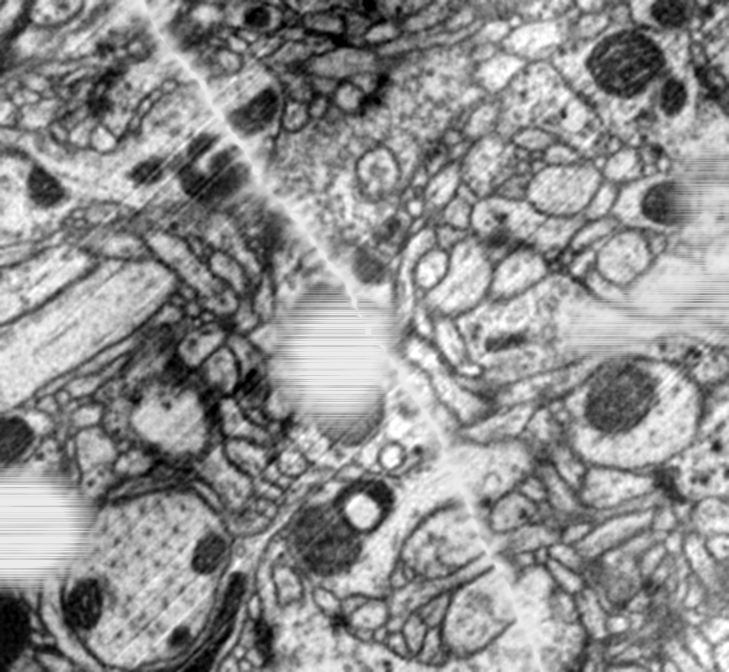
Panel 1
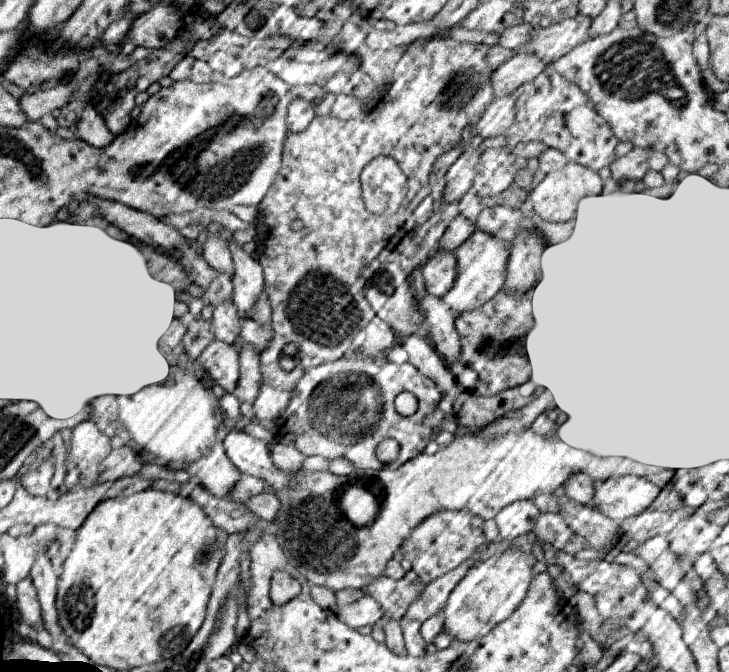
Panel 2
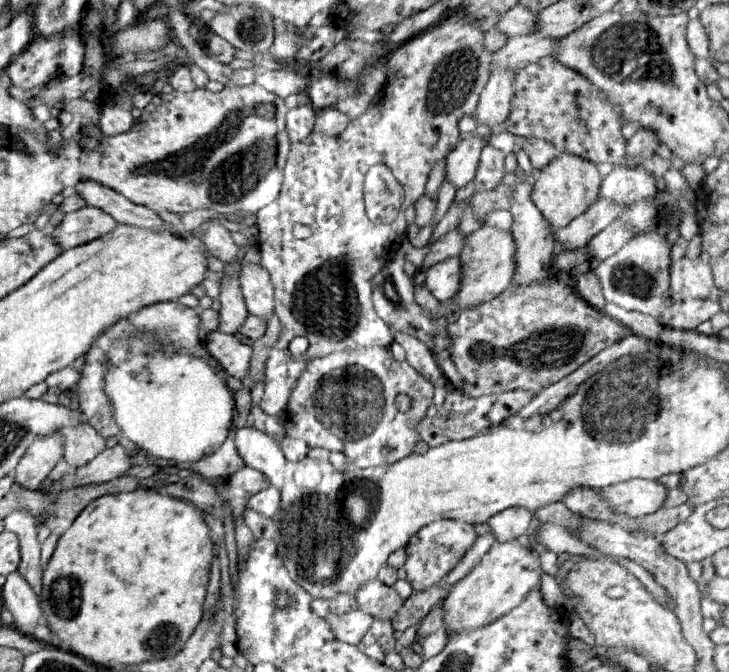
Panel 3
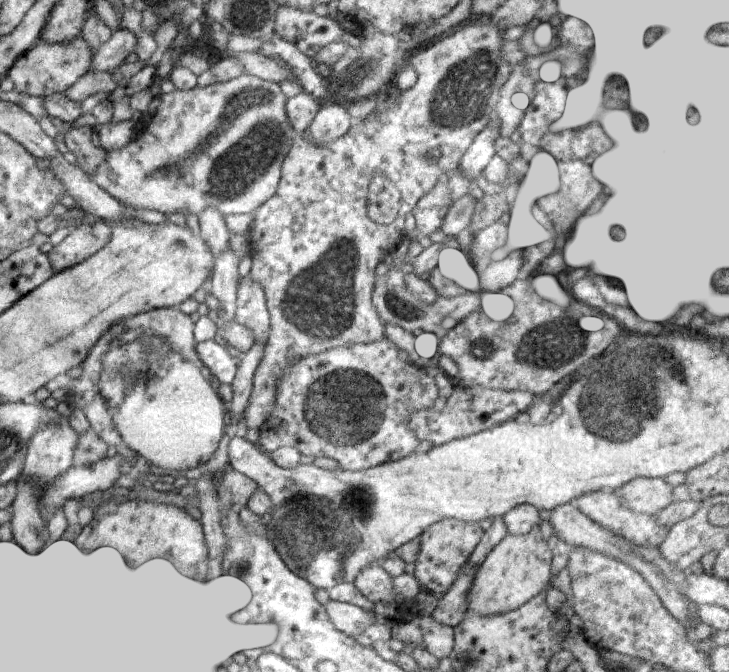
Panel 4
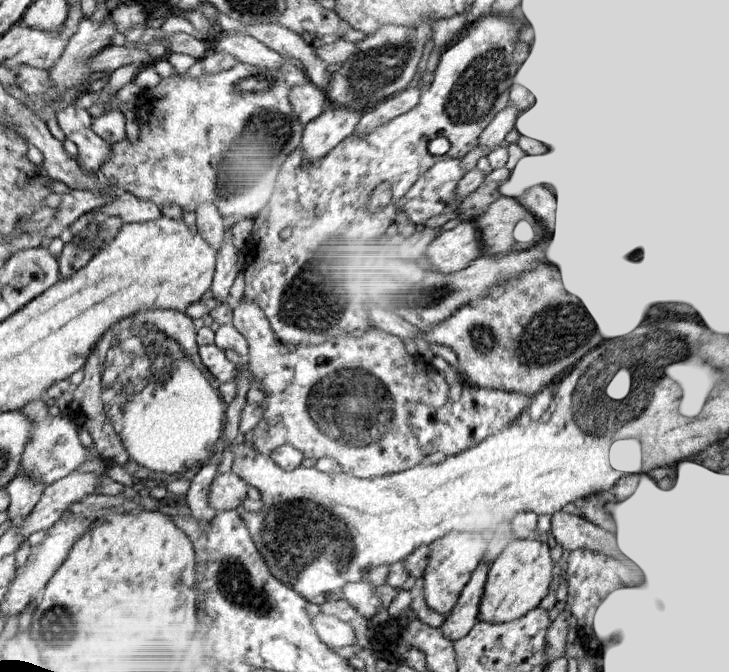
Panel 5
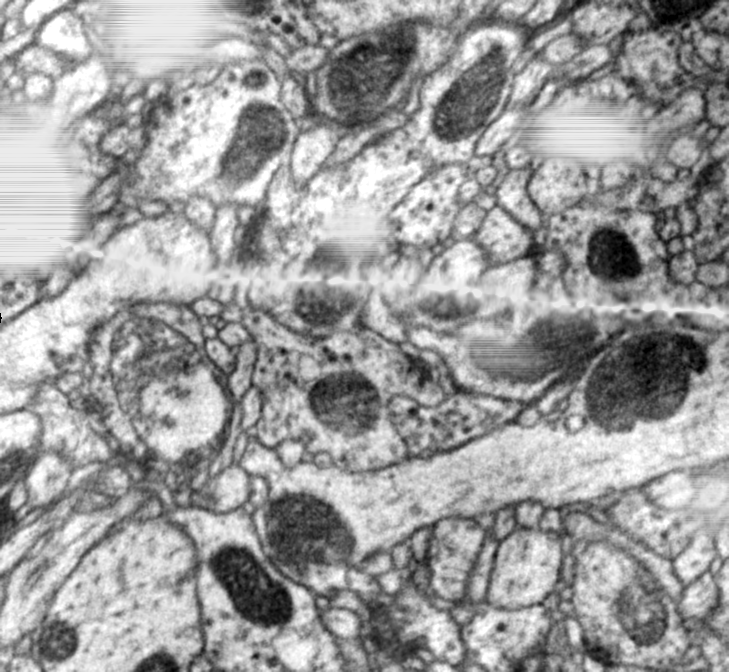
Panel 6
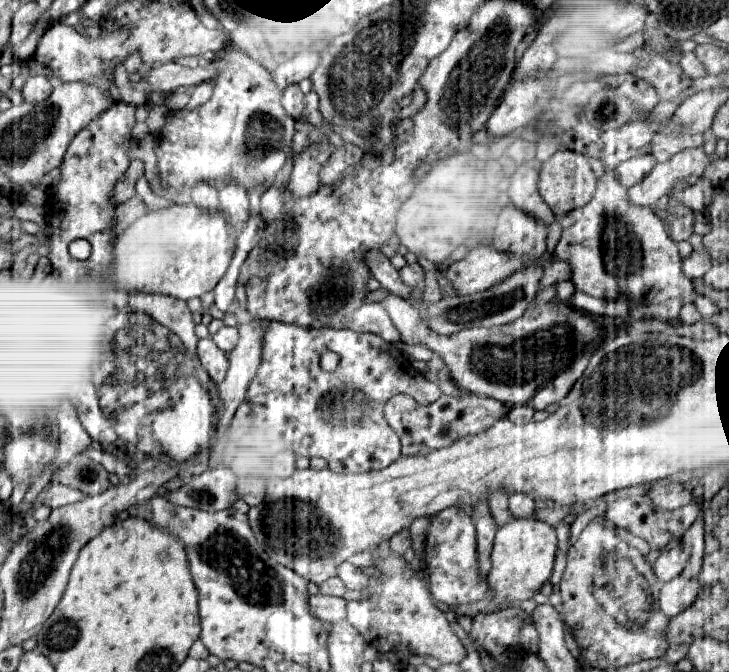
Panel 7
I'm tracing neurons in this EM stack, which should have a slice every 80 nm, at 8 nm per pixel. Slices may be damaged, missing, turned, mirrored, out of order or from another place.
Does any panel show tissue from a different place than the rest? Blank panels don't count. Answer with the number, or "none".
none

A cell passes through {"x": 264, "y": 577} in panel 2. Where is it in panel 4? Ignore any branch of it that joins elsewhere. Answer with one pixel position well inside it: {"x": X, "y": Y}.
{"x": 271, "y": 610}

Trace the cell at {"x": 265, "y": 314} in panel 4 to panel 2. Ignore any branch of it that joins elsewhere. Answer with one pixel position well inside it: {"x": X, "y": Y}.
{"x": 248, "y": 278}

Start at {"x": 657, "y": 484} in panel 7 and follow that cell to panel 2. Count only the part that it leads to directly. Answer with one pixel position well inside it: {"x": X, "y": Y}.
{"x": 622, "y": 497}

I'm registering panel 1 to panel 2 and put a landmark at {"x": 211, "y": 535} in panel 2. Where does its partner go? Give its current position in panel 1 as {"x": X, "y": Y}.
{"x": 214, "y": 540}

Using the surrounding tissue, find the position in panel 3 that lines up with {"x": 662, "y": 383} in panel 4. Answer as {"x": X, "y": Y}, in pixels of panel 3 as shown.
{"x": 666, "y": 387}

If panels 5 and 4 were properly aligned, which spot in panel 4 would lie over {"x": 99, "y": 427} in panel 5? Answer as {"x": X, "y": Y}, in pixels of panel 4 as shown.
{"x": 97, "y": 420}

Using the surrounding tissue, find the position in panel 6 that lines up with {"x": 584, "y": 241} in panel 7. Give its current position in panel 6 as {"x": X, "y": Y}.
{"x": 571, "y": 238}

